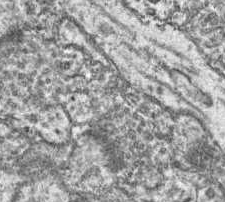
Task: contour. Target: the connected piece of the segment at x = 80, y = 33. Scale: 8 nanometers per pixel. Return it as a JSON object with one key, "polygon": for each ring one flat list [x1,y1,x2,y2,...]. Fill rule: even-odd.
{"polygon":[[64,17,57,26,57,42,60,46,75,46,81,49,90,62,100,63,104,68,111,66,111,61,97,48,78,24,69,17]]}

